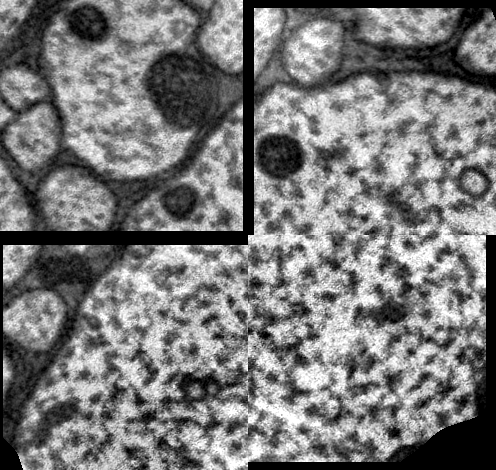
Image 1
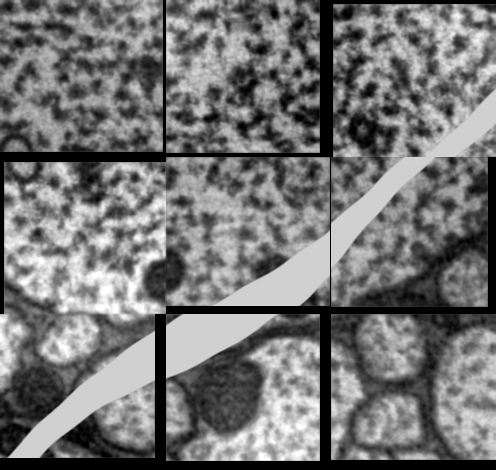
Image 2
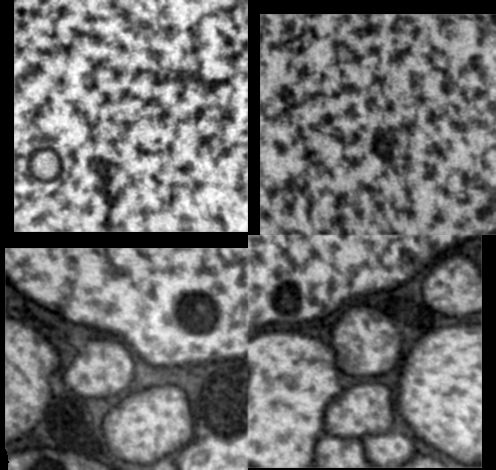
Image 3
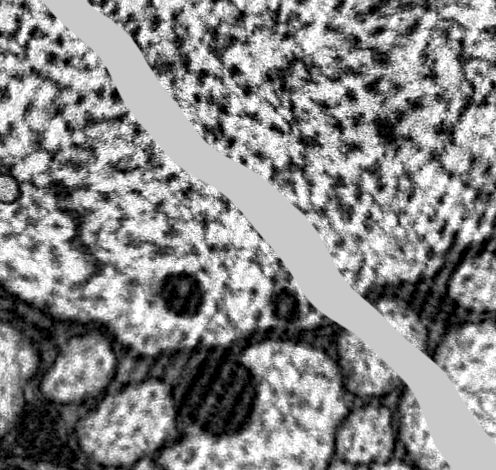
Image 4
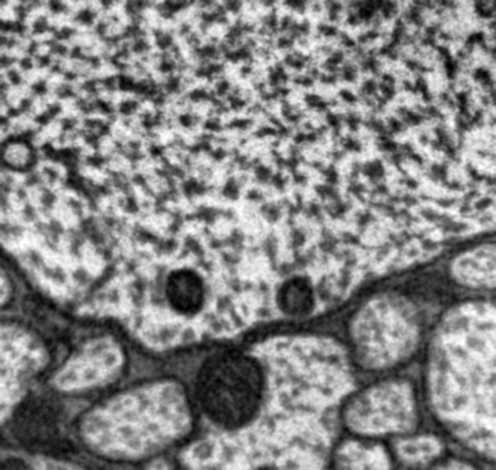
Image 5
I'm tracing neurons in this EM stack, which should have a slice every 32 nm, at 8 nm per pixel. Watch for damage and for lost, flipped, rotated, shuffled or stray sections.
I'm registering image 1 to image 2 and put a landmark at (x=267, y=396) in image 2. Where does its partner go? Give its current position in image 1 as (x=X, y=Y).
(x=145, y=107)

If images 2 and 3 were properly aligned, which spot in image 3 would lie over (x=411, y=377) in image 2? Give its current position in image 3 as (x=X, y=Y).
(x=382, y=371)

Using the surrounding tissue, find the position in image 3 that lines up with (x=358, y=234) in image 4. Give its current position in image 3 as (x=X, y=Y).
(x=333, y=241)

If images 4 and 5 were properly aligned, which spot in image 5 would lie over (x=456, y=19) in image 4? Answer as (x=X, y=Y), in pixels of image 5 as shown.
(x=439, y=28)

